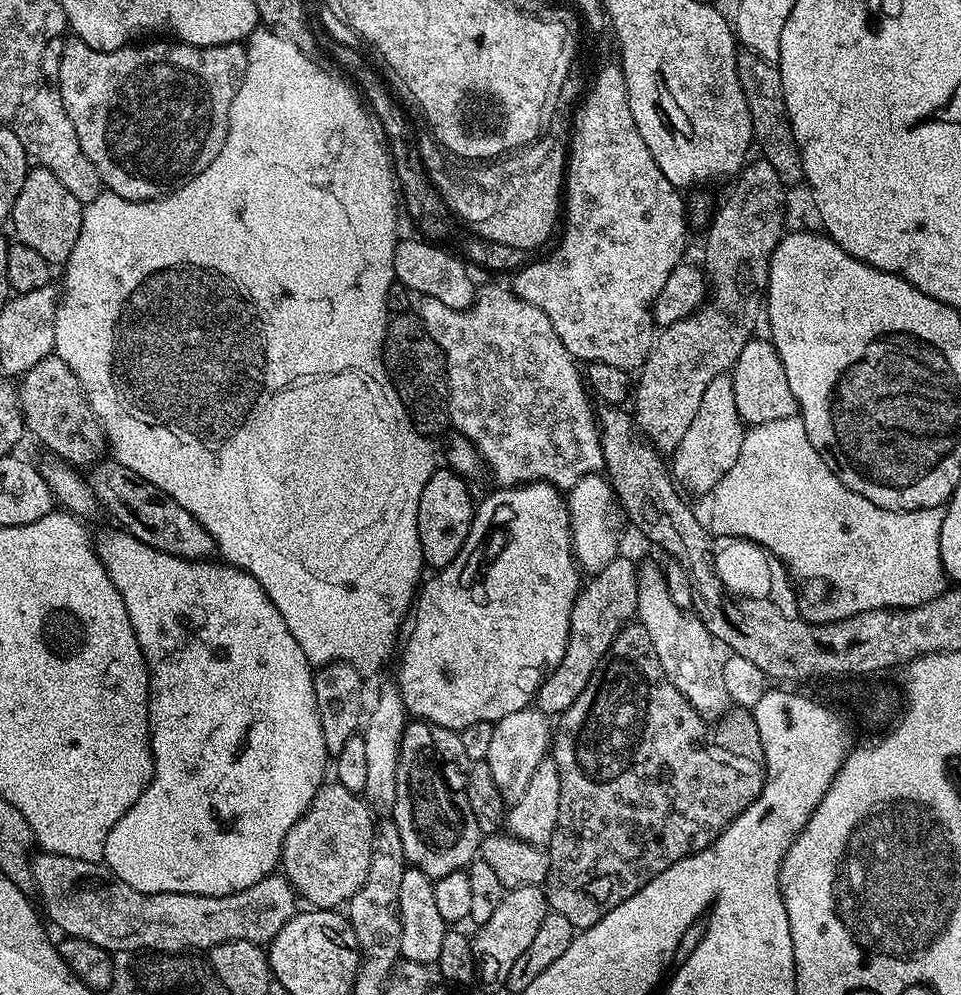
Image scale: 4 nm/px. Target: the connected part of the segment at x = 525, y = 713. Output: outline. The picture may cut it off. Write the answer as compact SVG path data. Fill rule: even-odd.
M529 706L514 714L506 714L506 718L495 721L490 750L486 763L490 766L490 774L494 774L494 786L502 794L506 802L515 802L526 794L526 786L530 786L530 778L534 778L534 770L546 759L550 752L549 717Z

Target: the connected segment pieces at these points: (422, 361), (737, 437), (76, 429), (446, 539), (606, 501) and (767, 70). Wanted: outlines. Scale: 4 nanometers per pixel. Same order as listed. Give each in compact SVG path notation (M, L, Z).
M396 314L389 319L384 335L384 369L392 379L396 399L404 405L408 415L412 417L412 425L420 433L436 438L444 427L449 427L446 358L438 342L430 338L419 315Z
M731 375L714 378L714 382L706 386L706 394L702 394L702 406L698 406L698 414L694 414L694 422L690 422L686 438L682 438L675 452L671 453L672 479L681 489L689 488L692 492L711 493L717 482L728 473L730 466L734 466L742 450L745 431L746 425L734 402Z
M53 354L42 358L38 366L24 373L18 387L24 427L49 448L47 451L51 455L58 456L73 466L91 466L105 459L104 425L84 399L78 378L59 356Z
M440 466L434 474L430 474L430 482L426 482L422 498L418 498L414 513L414 534L422 542L424 563L429 569L439 570L450 566L450 562L458 558L470 534L474 499L472 500L471 494L468 493L468 484L469 481L465 477L453 472L451 468Z
M597 474L582 478L582 482L570 489L566 499L572 513L572 553L576 555L576 563L585 573L597 574L614 562L621 551L616 494L612 491L611 483L603 475Z
M740 50L736 54L738 64L738 82L742 86L742 94L746 98L746 106L750 110L752 138L755 147L760 147L759 155L778 173L785 186L805 183L802 154L798 142L794 138L794 126L790 122L790 114L786 110L786 98L782 86L782 74L773 61L756 56L748 60L747 51Z

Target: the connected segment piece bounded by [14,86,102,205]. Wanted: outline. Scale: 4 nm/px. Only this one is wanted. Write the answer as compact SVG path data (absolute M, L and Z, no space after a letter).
M37 87L17 112L14 131L29 161L50 170L58 178L58 182L62 182L62 186L66 186L66 190L70 190L70 194L80 200L81 205L94 202L94 198L100 196L100 175L94 162L86 158L82 142L78 142L78 134L74 134L74 122L70 122L70 114L66 114L59 87Z

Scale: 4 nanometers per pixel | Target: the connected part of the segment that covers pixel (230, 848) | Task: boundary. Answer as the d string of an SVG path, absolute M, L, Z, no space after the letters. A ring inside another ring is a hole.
M111 526L100 537L95 537L94 547L100 561L106 566L122 602L126 602L126 614L130 614L130 626L138 638L144 660L148 664L148 734L152 737L152 781L141 794L138 802L118 818L110 830L104 847L103 863L126 886L134 886L139 892L177 892L195 896L229 896L238 890L246 890L262 878L273 875L280 862L280 851L286 834L308 811L321 784L325 783L324 767L329 767L330 755L323 741L322 728L315 702L314 668L308 663L302 646L290 634L282 614L270 602L263 583L251 572L241 572L227 562L211 564L211 559L185 560L171 552L154 550L119 526Z

